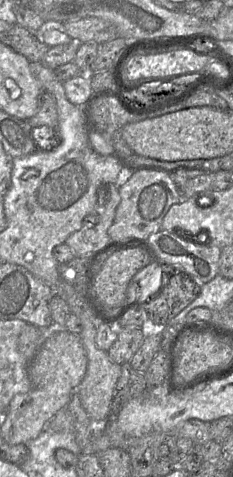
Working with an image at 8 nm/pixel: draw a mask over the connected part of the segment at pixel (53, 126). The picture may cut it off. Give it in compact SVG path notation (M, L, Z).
M49 91L41 92L38 98L38 112L25 120L31 126L31 135L37 150L51 151L60 145L58 106Z

